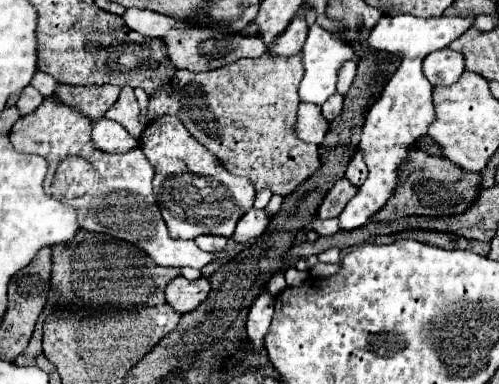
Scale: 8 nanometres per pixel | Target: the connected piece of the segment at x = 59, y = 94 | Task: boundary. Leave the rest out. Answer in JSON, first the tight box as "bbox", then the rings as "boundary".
{"bbox":[51,84,119,122],"boundary":[[[57,84],[51,98],[59,100],[61,104],[81,112],[91,122],[97,122],[105,116],[109,106],[119,96],[119,88],[111,84],[91,84],[91,86],[69,86],[69,84]]]}

